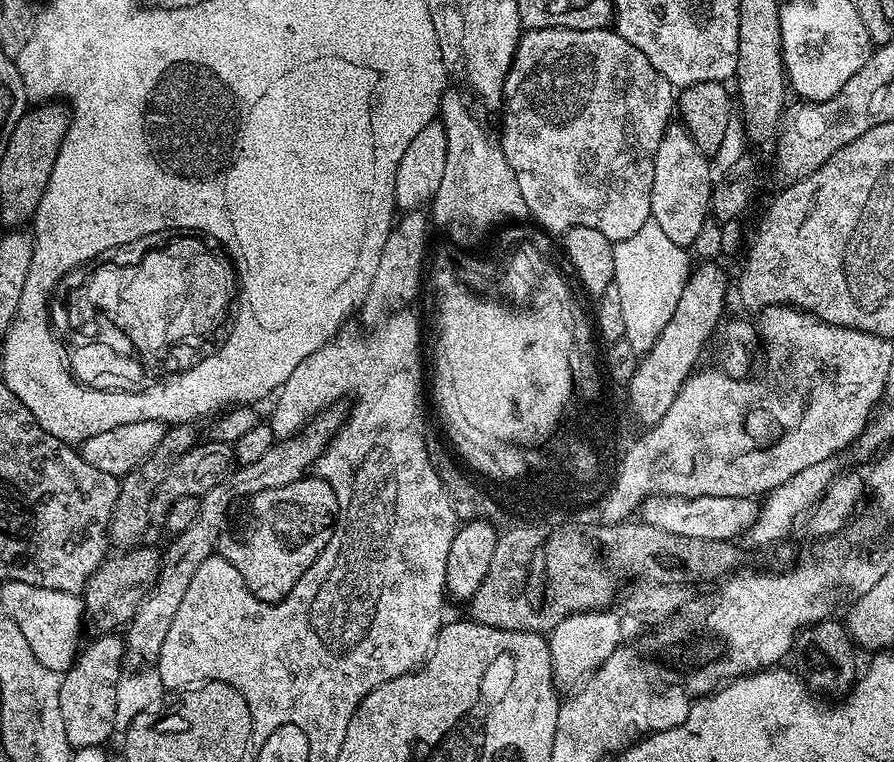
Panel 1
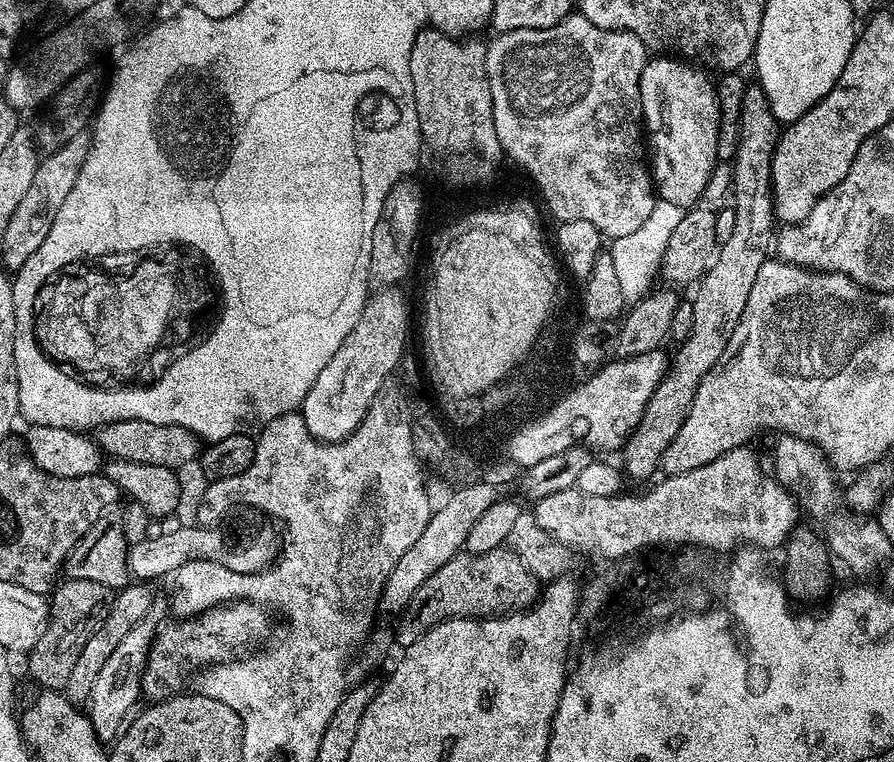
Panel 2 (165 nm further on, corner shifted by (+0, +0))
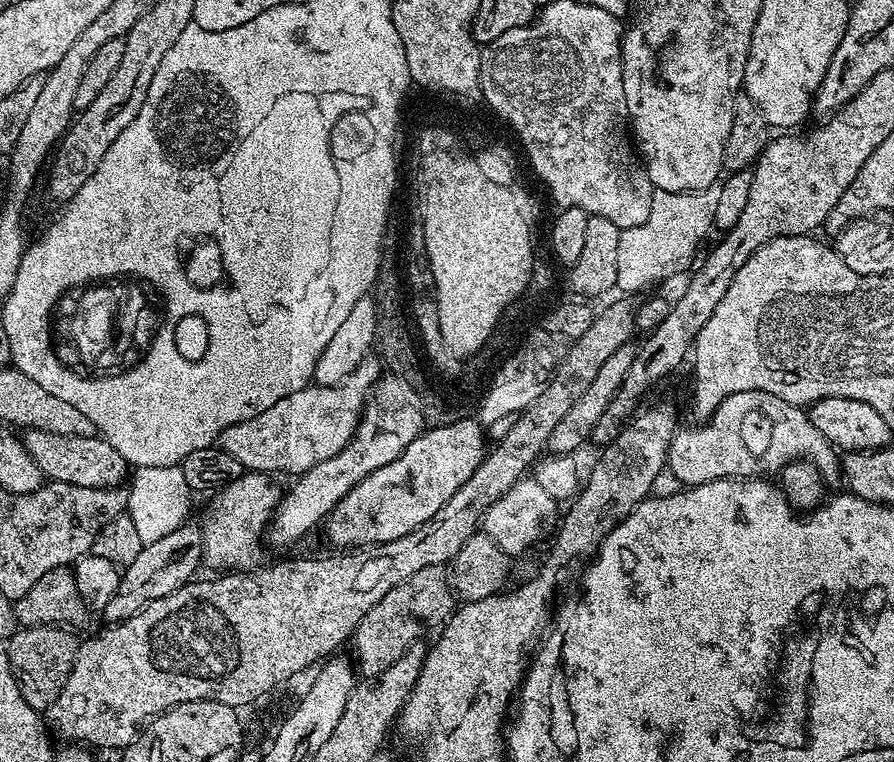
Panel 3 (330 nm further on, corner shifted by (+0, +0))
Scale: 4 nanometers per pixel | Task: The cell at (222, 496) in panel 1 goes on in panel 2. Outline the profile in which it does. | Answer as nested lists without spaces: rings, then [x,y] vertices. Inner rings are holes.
[[[160,598],[153,599],[150,610],[144,615],[142,622],[138,622],[134,630],[130,630],[130,634],[122,638],[122,642],[118,642],[110,658],[106,658],[102,670],[98,670],[98,679],[95,680],[94,686],[90,686],[90,694],[86,701],[86,715],[90,726],[94,728],[94,734],[101,742],[112,742],[119,737],[129,719],[128,711],[135,706],[136,699],[138,701],[141,699],[140,679],[148,661],[152,640],[165,619],[164,608],[166,612],[165,601],[163,604]]]

